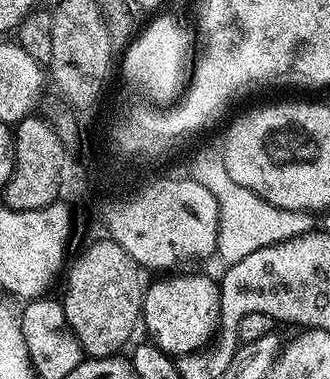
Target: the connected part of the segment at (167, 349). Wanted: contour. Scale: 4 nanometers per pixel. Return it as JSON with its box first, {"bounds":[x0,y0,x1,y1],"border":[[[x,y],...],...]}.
{"bounds":[142,273,220,353],"border":[[[200,273],[168,277],[152,286],[149,284],[143,290],[142,325],[152,336],[149,337],[151,344],[158,346],[163,353],[201,352],[217,336],[219,323],[220,286]]]}

